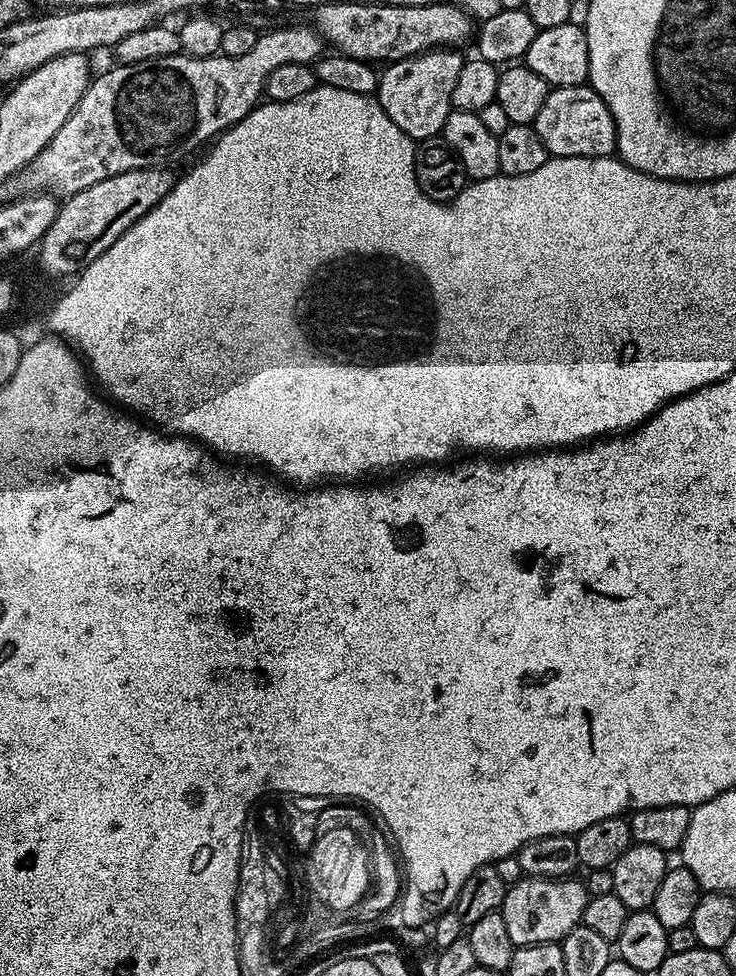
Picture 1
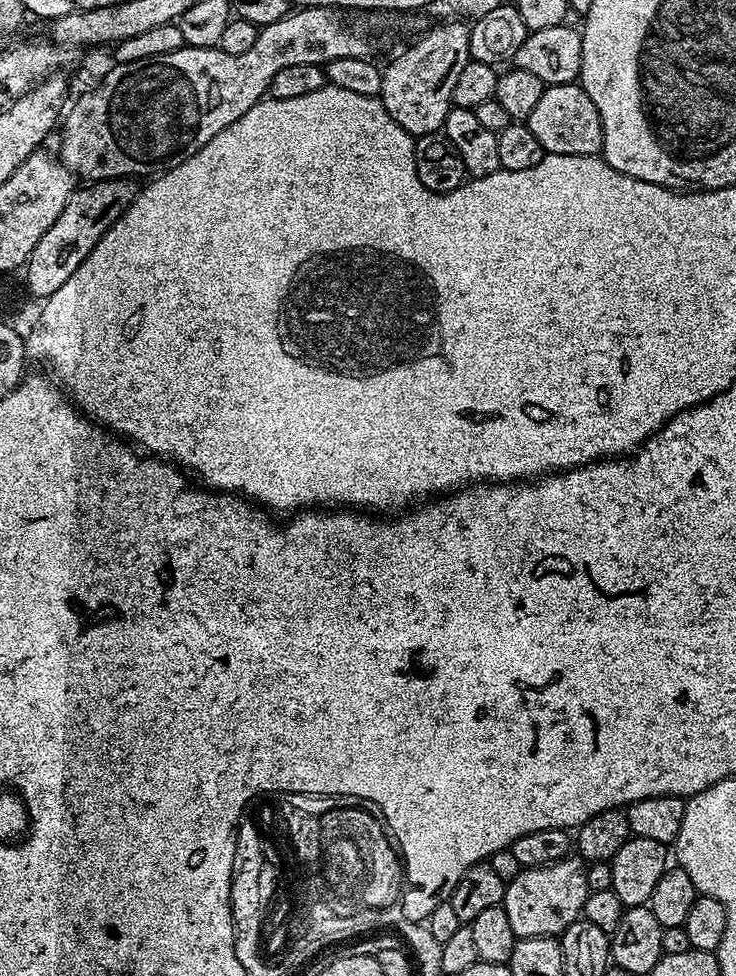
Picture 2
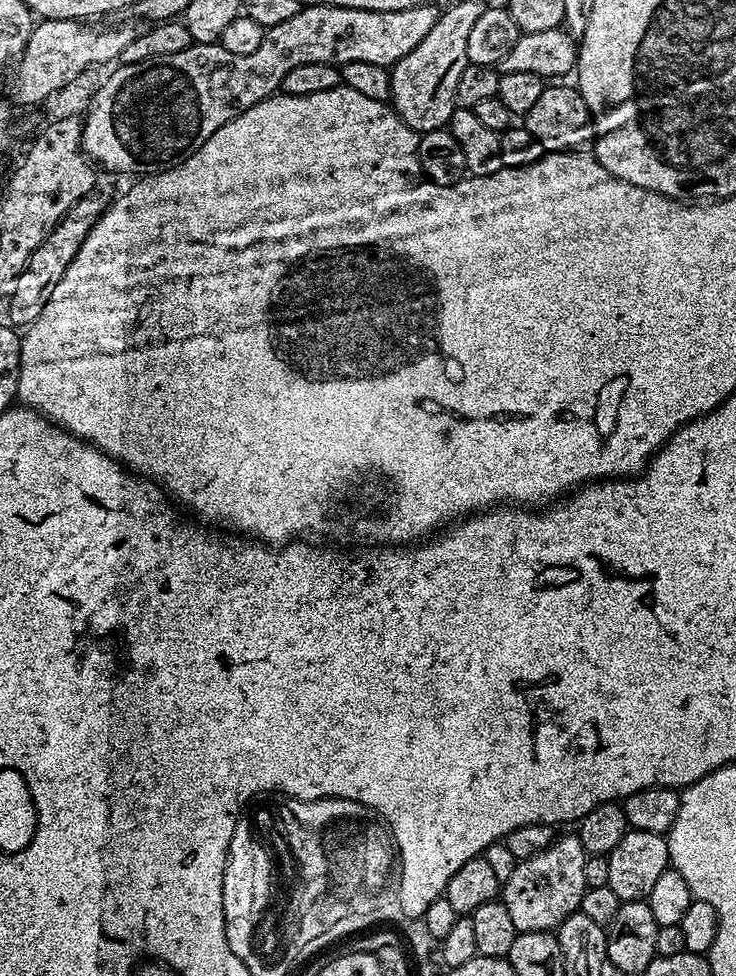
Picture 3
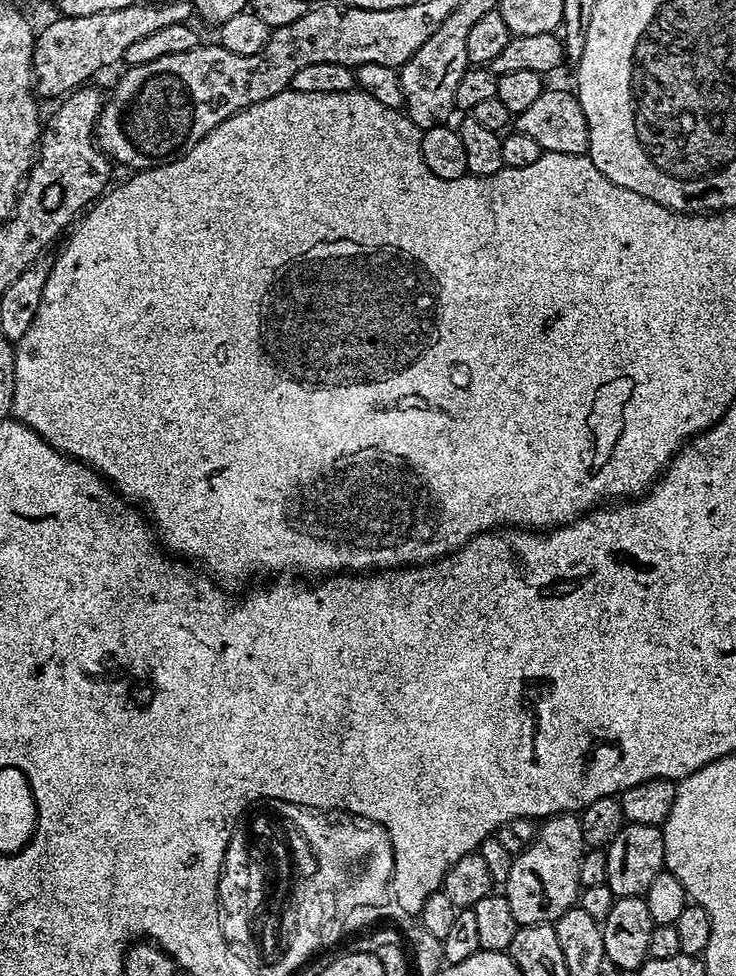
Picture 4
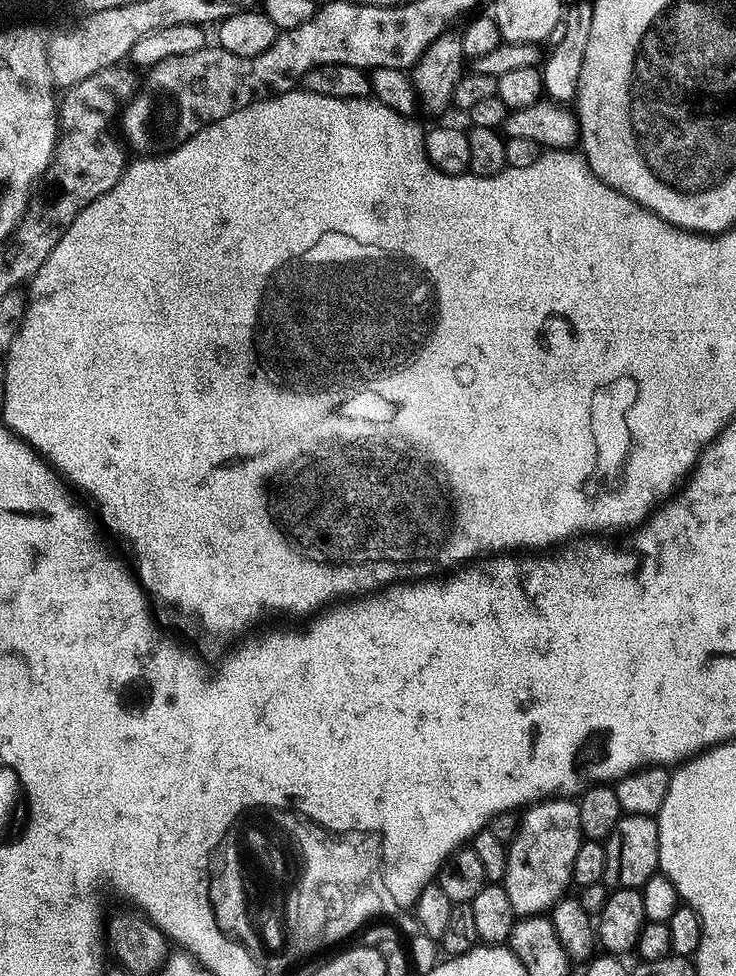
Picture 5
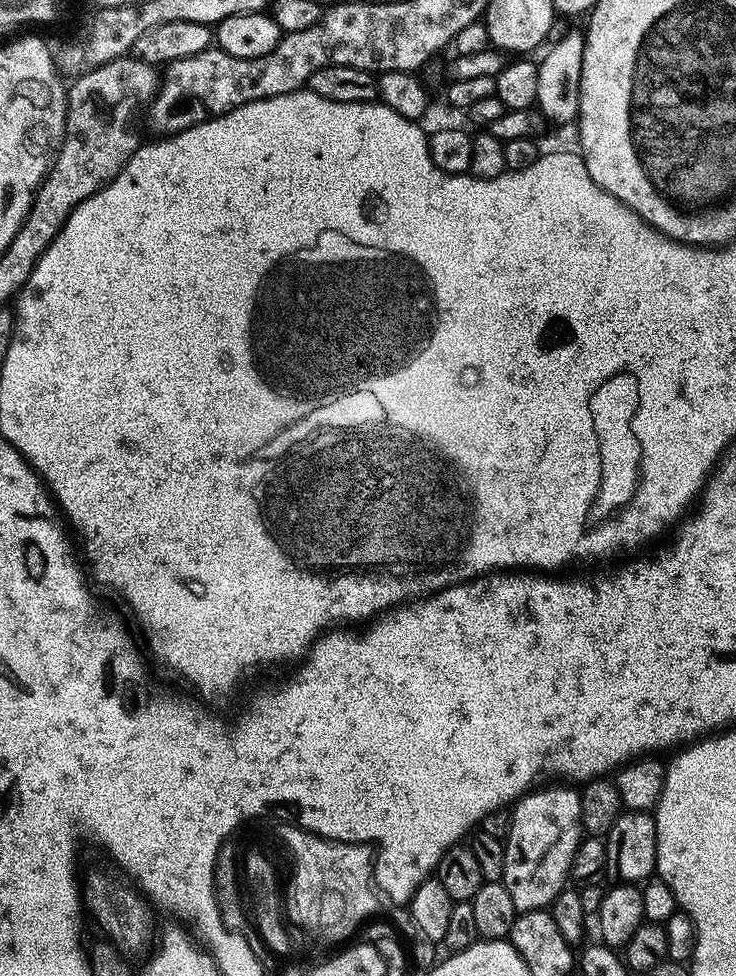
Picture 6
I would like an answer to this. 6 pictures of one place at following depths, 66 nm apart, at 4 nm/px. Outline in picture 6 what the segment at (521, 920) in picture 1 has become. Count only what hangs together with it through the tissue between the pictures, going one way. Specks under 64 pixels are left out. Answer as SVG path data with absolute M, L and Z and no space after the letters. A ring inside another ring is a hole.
M572 786L564 787L568 788L529 791L511 809L512 825L504 841L506 870L502 883L510 890L517 913L547 909L559 892L565 891L564 883L569 883L582 829L579 791Z

